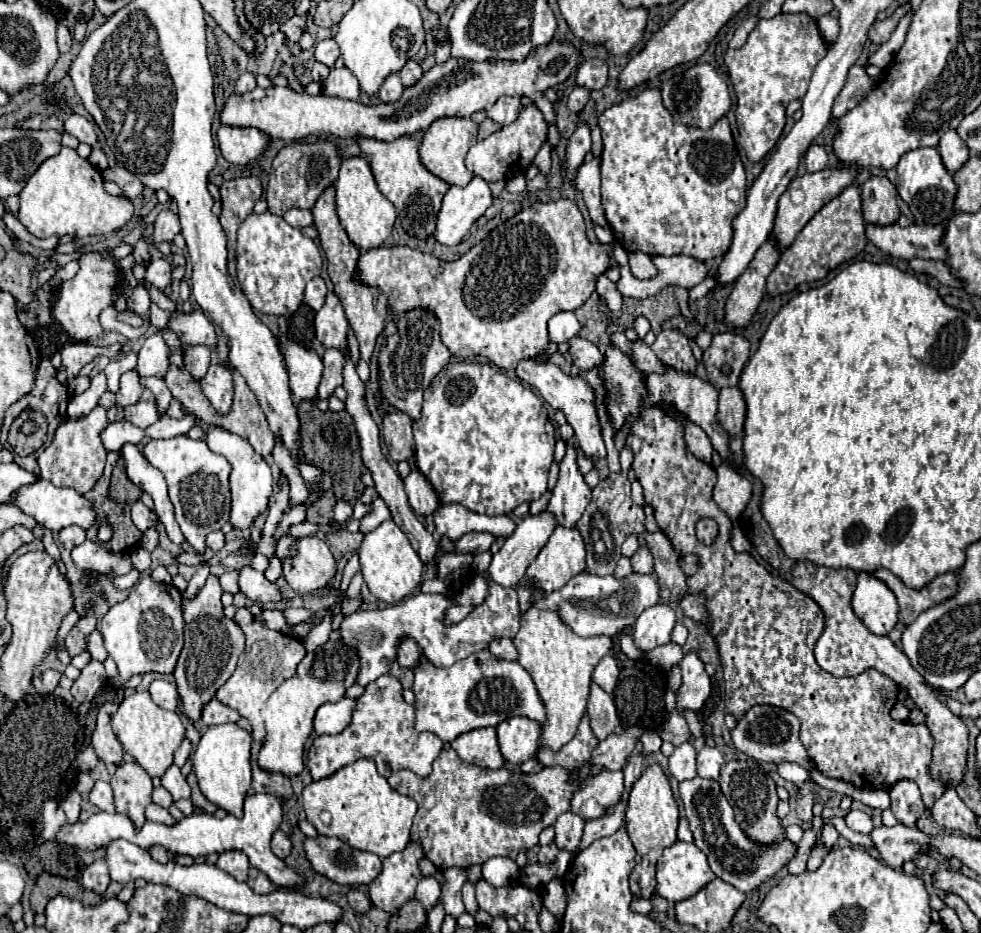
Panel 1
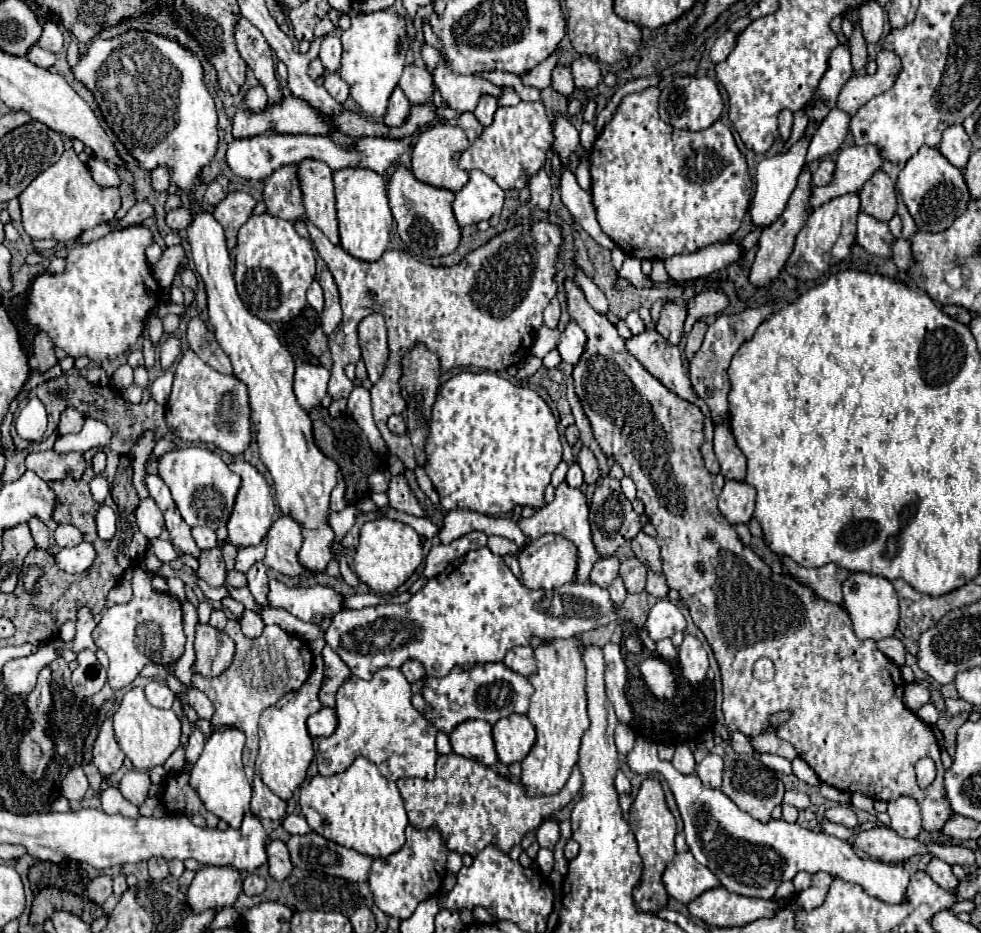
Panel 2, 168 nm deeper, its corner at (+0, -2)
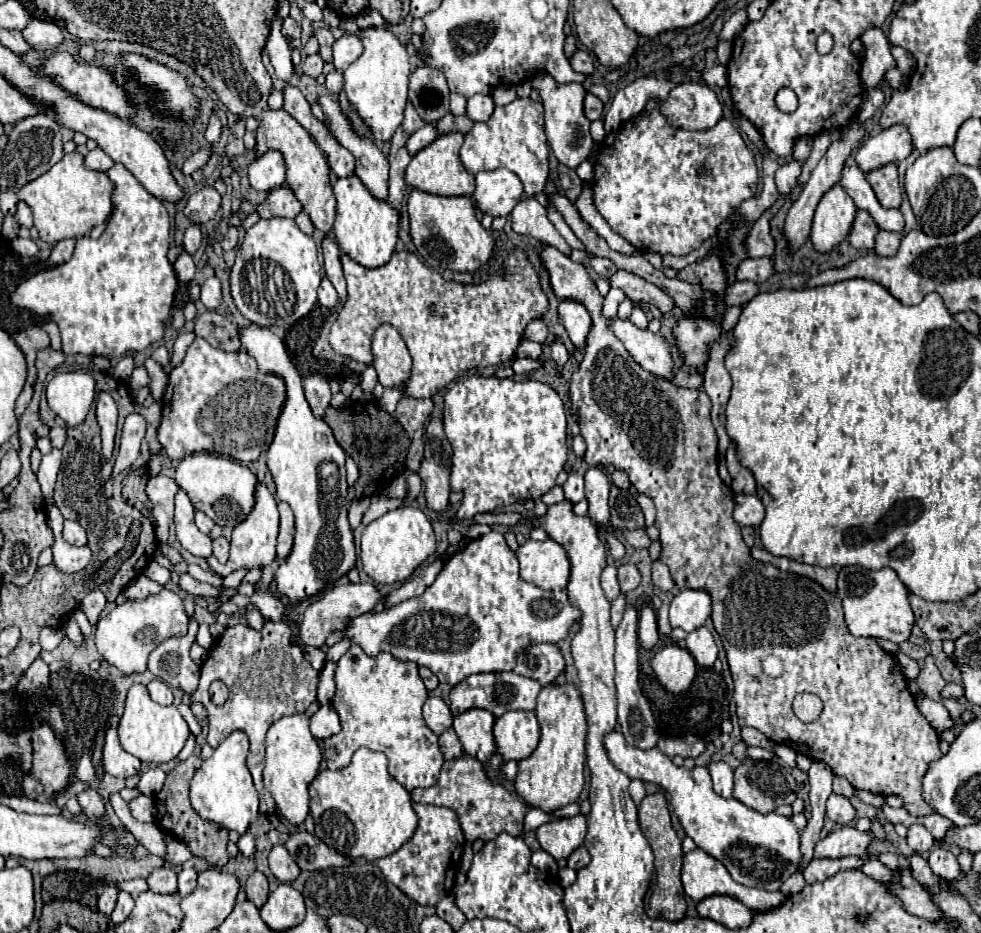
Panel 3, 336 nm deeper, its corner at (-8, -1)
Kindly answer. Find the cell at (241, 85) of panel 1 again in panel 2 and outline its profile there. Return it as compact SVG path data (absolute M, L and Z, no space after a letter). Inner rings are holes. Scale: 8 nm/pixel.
M256 85L256 87L250 87L246 91L246 105L250 111L262 111L268 103L268 97L264 93L264 87L262 85Z

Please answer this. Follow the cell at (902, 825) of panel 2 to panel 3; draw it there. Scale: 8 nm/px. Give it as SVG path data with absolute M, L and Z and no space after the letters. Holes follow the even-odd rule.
M914 824L908 828L908 846L914 850L914 852L928 852L932 846L934 846L934 838L932 834L920 826L920 824Z

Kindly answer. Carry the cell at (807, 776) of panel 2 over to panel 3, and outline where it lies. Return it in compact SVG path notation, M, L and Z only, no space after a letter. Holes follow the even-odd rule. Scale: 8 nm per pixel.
M774 744L774 754L780 758L780 760L784 760L788 766L796 766L796 752L792 750L792 748L788 748L788 746L784 746L784 744Z

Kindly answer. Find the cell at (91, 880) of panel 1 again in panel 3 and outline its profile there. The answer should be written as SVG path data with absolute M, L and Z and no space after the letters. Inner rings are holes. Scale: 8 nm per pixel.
M110 886L104 888L102 894L100 894L100 898L98 898L98 910L100 910L102 914L110 916L112 910L114 910L114 906L116 906L116 898L118 898L116 888L110 888Z

